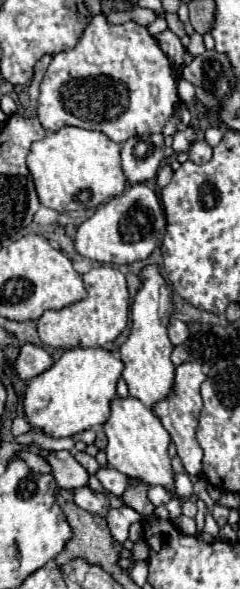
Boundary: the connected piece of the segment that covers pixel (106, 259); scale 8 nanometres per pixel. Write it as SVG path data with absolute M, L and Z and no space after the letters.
M133 183L131 189L97 207L93 217L79 225L75 247L83 257L89 257L93 261L109 265L127 265L135 261L145 261L161 245L165 233L167 217L161 199L145 183Z

